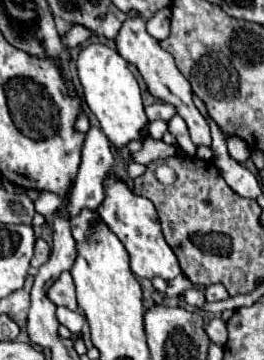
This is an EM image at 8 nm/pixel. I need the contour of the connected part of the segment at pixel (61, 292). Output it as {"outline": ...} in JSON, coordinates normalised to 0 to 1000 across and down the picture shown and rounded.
{"outline":[[[239,756],[239,761],[201,783],[201,794],[186,800],[178,822],[186,822],[186,833],[193,833],[208,850],[246,850],[246,856],[261,856],[261,861],[299,861],[292,833],[284,833],[284,794],[277,794],[277,778],[269,778],[269,761],[261,761],[261,756]]]}

